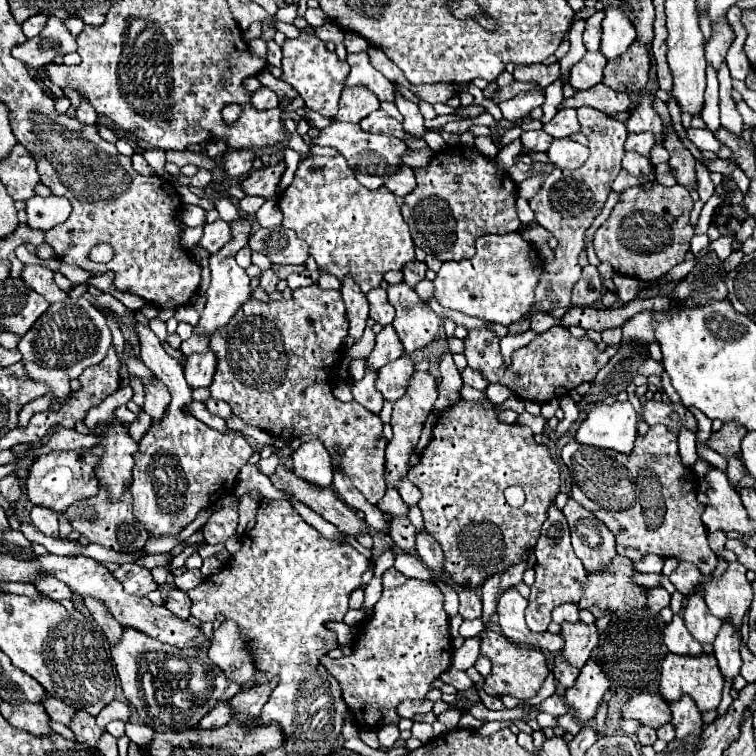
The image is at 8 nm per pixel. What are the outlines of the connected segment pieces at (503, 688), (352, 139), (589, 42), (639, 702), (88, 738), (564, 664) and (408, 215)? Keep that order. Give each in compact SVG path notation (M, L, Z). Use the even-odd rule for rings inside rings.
M484 629L480 633L480 655L488 657L492 663L492 671L484 683L484 691L488 695L512 695L520 701L528 701L538 693L546 675L550 673L540 649L530 647L530 645L516 645L510 639L490 629Z
M332 123L330 127L322 129L320 135L312 137L312 145L328 145L328 147L334 147L338 149L348 165L352 167L356 179L368 187L368 189L376 189L376 187L382 187L384 181L388 179L388 175L392 175L400 161L402 161L402 153L406 151L406 143L396 139L396 137L386 137L386 135L372 135L372 133L366 133L360 129L360 125L354 125L354 123Z
M598 11L590 19L586 19L586 27L584 27L584 47L588 51L598 51L600 49L600 37L602 37L600 23L602 23L602 19L604 19L604 11Z
M640 691L632 695L622 705L622 717L634 719L640 725L648 725L652 729L660 729L662 725L672 721L672 715L664 697L660 693L648 693L648 691Z
M78 709L76 711L76 715L74 715L74 719L72 719L72 723L68 727L72 729L76 741L82 741L82 743L86 743L90 747L96 747L98 741L100 741L100 737L102 737L102 733L104 733L96 725L94 717L90 713L86 713L84 709Z
M556 653L552 673L554 673L554 677L556 677L564 687L572 687L572 685L574 685L574 681L576 681L576 677L578 677L578 673L580 673L580 669L572 667L572 665L564 659L564 655Z
M460 143L446 145L444 151L432 155L430 163L424 169L416 171L416 189L404 197L402 217L410 227L414 245L420 247L426 255L434 255L442 261L452 259L468 259L476 253L474 241L480 235L504 235L520 229L520 219L516 213L516 199L518 199L518 185L510 177L508 171L496 165L494 159L484 157L476 147L464 147Z

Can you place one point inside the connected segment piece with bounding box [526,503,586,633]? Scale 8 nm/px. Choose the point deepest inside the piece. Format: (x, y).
(559, 573)

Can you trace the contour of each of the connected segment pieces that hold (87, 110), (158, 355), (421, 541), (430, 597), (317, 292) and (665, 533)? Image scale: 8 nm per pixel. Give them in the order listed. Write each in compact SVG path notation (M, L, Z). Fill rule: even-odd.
M81 96L80 98L80 107L78 107L78 111L76 111L76 117L78 117L78 121L82 121L82 123L88 123L88 125L96 123L96 119L98 119L96 111L92 109L92 105L90 105L90 103L88 103L84 97Z
M134 321L138 327L138 339L142 347L142 363L166 383L166 387L172 393L172 401L168 405L168 411L164 413L164 419L160 423L152 423L150 429L144 433L144 437L138 441L140 449L134 455L134 471L132 471L132 497L134 497L134 515L136 519L146 527L150 535L178 535L188 523L192 523L202 507L210 507L212 501L218 501L224 493L234 491L234 481L240 473L240 469L248 463L254 449L248 445L248 441L238 433L218 433L204 425L202 421L190 417L184 413L184 407L192 401L192 389L188 387L184 379L184 369L180 369L178 361L172 359L164 347L160 345L160 339L142 323Z
M426 531L416 533L416 553L434 573L442 573L442 549L436 539L432 539L432 535L428 535Z
M388 569L382 577L382 597L374 607L372 619L362 625L362 635L358 637L350 655L340 659L322 657L322 665L334 675L342 687L342 697L354 715L358 727L380 729L384 725L398 725L396 705L404 699L424 699L430 691L430 683L436 681L452 663L452 635L448 625L448 615L444 611L442 591L428 581L416 581L400 575L396 569Z
M318 283L300 287L294 291L292 299L280 301L256 301L248 299L228 325L220 327L216 335L210 337L210 349L218 357L218 367L214 381L210 385L212 397L222 399L232 407L232 413L238 415L244 423L256 425L262 431L284 441L308 441L320 439L330 451L332 459L338 459L334 449L340 445L344 457L340 457L340 469L352 479L358 491L366 497L368 503L378 503L386 493L384 483L384 449L386 437L382 435L384 423L378 415L372 415L356 401L342 403L332 395L332 365L344 355L342 345L348 335L348 317L344 311L344 301L340 291L320 289Z
M650 427L644 437L636 439L630 455L570 441L562 447L562 461L572 471L572 499L606 523L616 537L618 555L632 561L648 553L674 557L694 563L702 575L716 569L718 559L708 547L708 531L700 519L704 505L696 501L698 477L682 465L676 435L668 427Z

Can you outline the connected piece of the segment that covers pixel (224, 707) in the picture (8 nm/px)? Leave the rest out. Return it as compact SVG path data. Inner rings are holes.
M220 701L212 711L208 711L208 715L204 715L204 719L200 719L198 727L200 729L216 729L216 727L226 725L232 717L234 717L234 709L228 705L228 701Z

